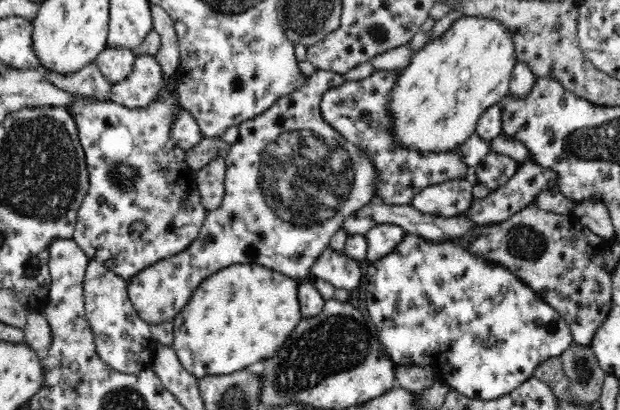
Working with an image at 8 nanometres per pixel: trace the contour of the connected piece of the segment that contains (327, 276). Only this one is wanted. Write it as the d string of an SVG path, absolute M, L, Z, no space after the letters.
M327 247L317 259L311 273L315 278L323 279L337 289L351 292L359 287L363 279L361 264L356 259Z

